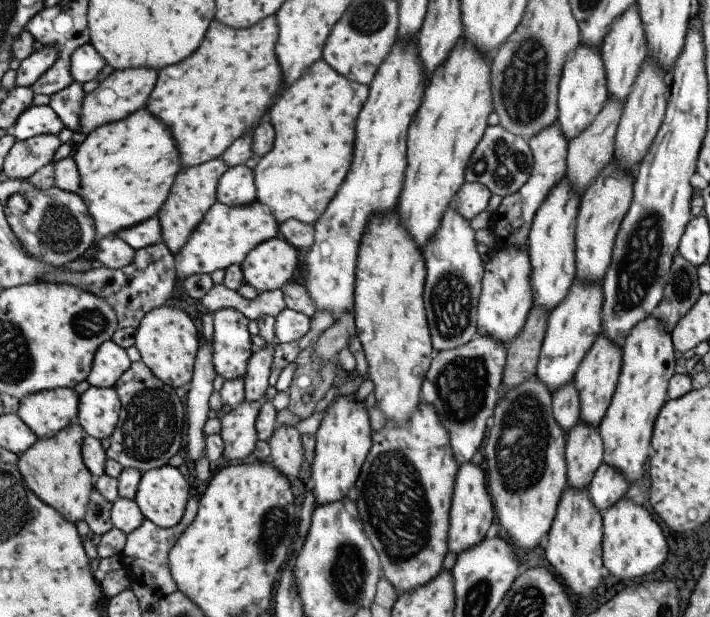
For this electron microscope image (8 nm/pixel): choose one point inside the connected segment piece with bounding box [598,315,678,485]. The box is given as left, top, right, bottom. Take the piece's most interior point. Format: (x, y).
(648, 358)

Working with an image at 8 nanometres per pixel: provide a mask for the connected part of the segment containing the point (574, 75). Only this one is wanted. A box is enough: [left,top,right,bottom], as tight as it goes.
[557,43,608,142]

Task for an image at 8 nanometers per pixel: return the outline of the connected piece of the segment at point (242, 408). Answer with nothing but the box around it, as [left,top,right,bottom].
[219,383,277,462]

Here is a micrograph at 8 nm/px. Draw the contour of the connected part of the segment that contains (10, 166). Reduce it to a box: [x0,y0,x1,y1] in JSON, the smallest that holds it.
[4,134,64,179]

